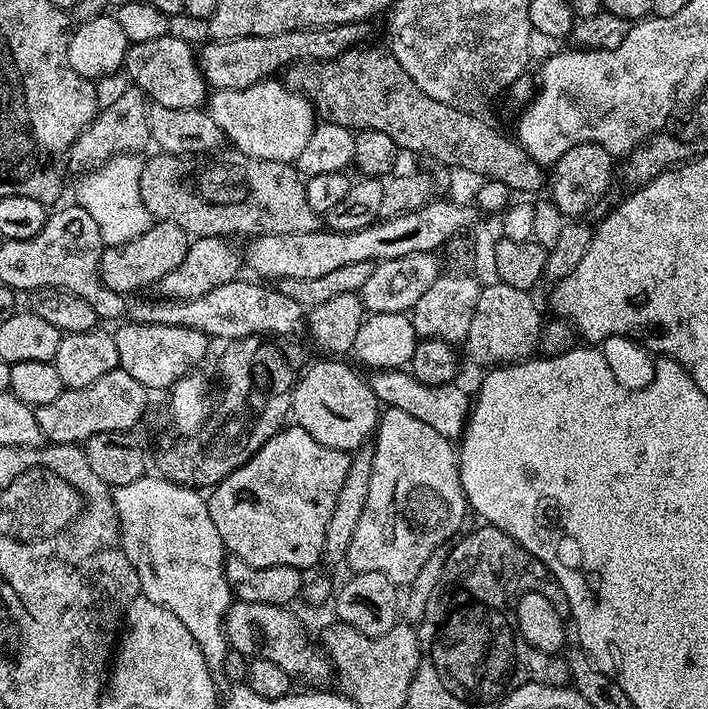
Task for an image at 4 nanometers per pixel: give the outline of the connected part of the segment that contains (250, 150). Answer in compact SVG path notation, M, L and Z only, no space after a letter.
M276 78L260 81L246 90L216 90L211 93L206 111L224 131L225 141L235 151L283 164L294 162L315 130L318 117L307 96L292 91Z

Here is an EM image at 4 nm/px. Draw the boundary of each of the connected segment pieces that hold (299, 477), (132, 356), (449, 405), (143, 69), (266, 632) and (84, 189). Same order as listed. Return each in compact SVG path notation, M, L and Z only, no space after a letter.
M285 426L275 432L258 454L231 474L232 500L236 503L232 512L237 521L228 521L227 483L215 485L207 497L210 518L214 518L225 549L242 558L242 562L250 562L250 566L294 566L307 570L319 565L327 527L351 460L349 453L314 442L298 426Z
M124 322L119 325L120 329L115 329L114 335L118 342L118 362L120 368L130 374L137 382L142 382L142 386L149 390L155 388L171 389L172 385L178 383L183 376L189 375L193 371L195 364L200 364L204 360L204 355L208 352L210 338L204 332L192 330L186 326L154 326L153 324L134 324Z
M394 368L388 371L373 371L367 377L368 385L374 390L384 408L403 410L406 414L418 418L418 422L426 422L433 430L438 430L442 438L456 442L464 435L464 427L468 425L470 396L459 388L459 383L428 386L412 376L411 371Z
M163 36L150 42L129 43L124 59L123 71L133 85L141 88L152 104L170 106L174 110L201 107L209 99L210 89L198 63L193 45L182 42L182 38Z
M236 600L229 608L224 619L224 632L228 635L228 643L233 653L244 658L266 659L280 666L290 677L297 681L305 680L308 686L324 686L329 679L333 679L332 662L328 658L327 652L319 643L316 644L308 637L308 632L304 629L304 624L292 613L291 607L283 604L267 604L266 602L242 602Z
M136 154L111 156L103 164L93 167L79 177L80 185L76 188L75 203L98 222L98 230L102 234L105 245L122 246L152 227L154 218L146 210L142 202L142 170L144 160Z

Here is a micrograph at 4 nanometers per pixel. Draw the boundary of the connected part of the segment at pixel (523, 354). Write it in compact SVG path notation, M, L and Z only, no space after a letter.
M497 280L491 283L481 289L470 331L463 342L463 347L468 348L469 358L481 364L484 370L499 368L501 364L519 364L529 359L539 346L539 334L544 321L531 293Z

